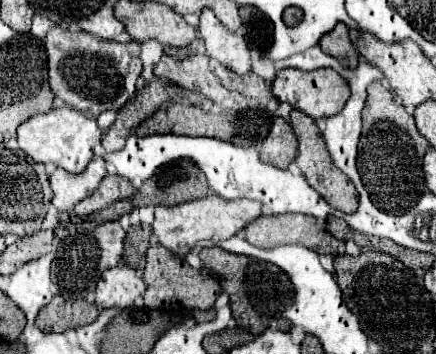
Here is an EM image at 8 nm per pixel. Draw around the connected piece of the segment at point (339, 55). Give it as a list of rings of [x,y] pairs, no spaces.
[[[338,23],[336,29],[332,29],[330,33],[324,33],[324,37],[320,39],[320,47],[324,53],[336,57],[346,67],[350,65],[354,67],[358,63],[358,53],[350,41],[350,33],[344,23]]]

